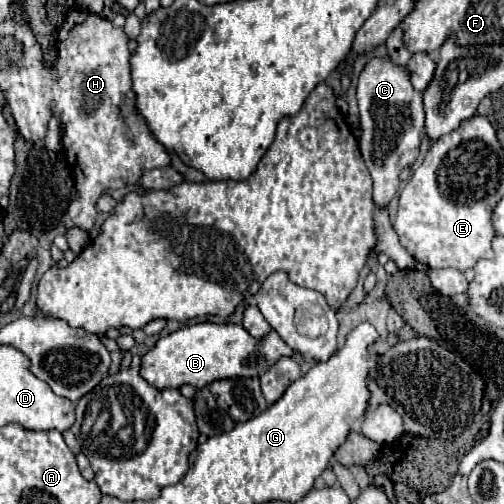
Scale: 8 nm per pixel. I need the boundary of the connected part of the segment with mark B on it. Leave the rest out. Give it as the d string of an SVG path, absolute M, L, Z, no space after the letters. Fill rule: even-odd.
M201 322L159 338L159 342L141 360L141 376L157 388L179 388L183 384L203 388L221 378L261 376L281 356L293 356L293 350L273 330L265 338L257 340L249 336L241 324Z

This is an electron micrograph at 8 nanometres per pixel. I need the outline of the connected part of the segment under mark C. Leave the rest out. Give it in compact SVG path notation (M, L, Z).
M373 58L361 72L359 76L359 86L357 86L357 102L359 102L359 112L361 112L361 138L359 138L359 148L363 154L363 160L373 176L373 202L375 202L375 234L377 234L377 252L387 254L391 260L397 262L399 268L413 268L415 258L401 246L397 232L393 230L389 222L389 202L397 194L399 188L399 174L405 166L411 166L417 156L419 156L419 144L423 140L423 122L425 122L425 110L423 110L423 100L421 92L417 92L411 82L409 74L403 66L393 64L391 60L381 60Z

